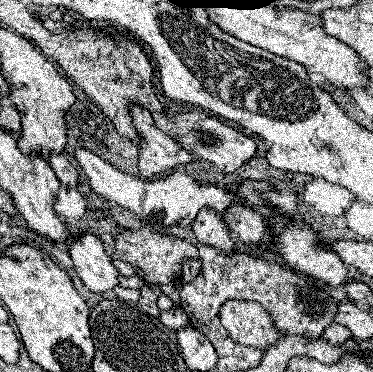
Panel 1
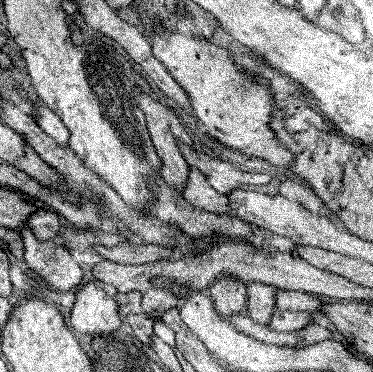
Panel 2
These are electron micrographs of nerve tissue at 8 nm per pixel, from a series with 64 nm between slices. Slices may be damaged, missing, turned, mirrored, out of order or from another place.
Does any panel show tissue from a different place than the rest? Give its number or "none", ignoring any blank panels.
none

